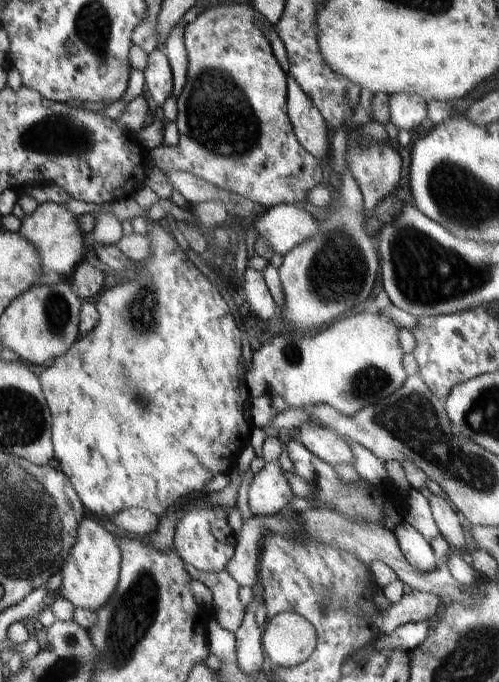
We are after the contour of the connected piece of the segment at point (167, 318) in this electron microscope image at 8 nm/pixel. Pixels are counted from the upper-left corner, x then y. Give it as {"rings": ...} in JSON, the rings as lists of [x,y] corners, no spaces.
{"rings":[[[149,221],[149,226],[150,230],[146,236],[150,242],[149,258],[129,272],[130,278],[127,282],[102,291],[102,294],[94,299],[95,307],[99,312],[96,328],[88,334],[81,335],[66,354],[56,357],[55,362],[44,368],[39,376],[52,419],[51,439],[54,445],[54,456],[60,462],[61,471],[72,483],[82,504],[96,516],[112,517],[121,510],[140,507],[160,518],[174,509],[174,504],[180,498],[192,492],[206,494],[206,484],[216,474],[230,474],[236,467],[237,458],[249,444],[250,433],[254,428],[249,414],[252,395],[245,381],[246,372],[238,364],[238,358],[242,352],[240,341],[243,334],[236,325],[228,304],[219,291],[212,286],[210,280],[181,250],[171,228],[165,222]]]}

